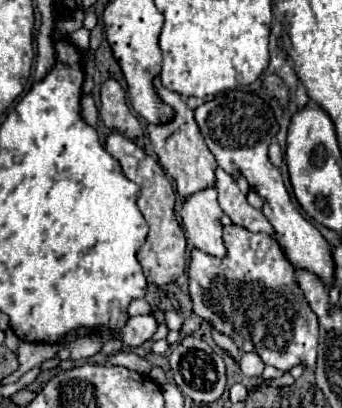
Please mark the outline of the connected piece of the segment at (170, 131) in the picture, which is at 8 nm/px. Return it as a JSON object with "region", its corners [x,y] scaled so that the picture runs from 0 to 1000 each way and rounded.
{"region":[[[462,191],[450,196],[450,206],[456,206],[456,221],[462,221],[468,240],[509,265],[515,284],[509,284],[509,294],[497,304],[468,304],[468,309],[439,304],[433,309],[439,343],[444,343],[444,358],[450,358],[450,373],[456,373],[462,392],[468,392],[468,407],[485,417],[485,426],[497,426],[497,436],[509,436],[515,471],[520,471],[526,490],[544,490],[550,480],[561,480],[561,475],[573,475],[585,466],[632,456],[626,417],[637,412],[637,402],[632,402],[626,382],[614,377],[614,368],[602,363],[602,348],[591,343],[591,328],[579,324],[567,275],[544,260],[544,250],[515,225],[497,225],[497,221],[474,216]]]}

